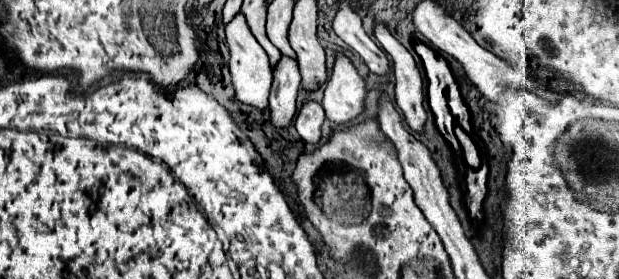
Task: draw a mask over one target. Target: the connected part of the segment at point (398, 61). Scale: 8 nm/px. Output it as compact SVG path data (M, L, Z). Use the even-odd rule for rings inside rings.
M375 24L375 38L393 60L395 104L401 108L409 130L421 134L427 112L423 108L423 80L415 66L415 60L407 52L407 48L401 46L399 40L387 30L385 24Z

